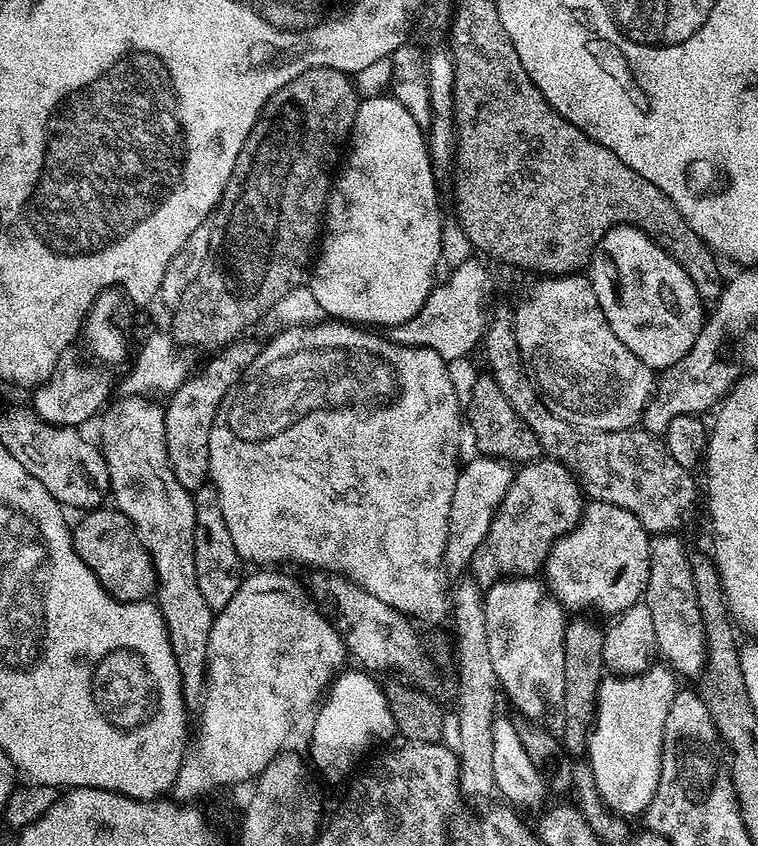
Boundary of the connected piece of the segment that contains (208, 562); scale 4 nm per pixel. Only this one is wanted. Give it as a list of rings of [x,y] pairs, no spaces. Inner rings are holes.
[[[206,482],[202,487],[195,489],[194,499],[194,570],[198,574],[198,590],[202,590],[202,598],[214,610],[224,608],[234,597],[241,581],[242,573],[240,567],[242,561],[240,555],[234,550],[234,542],[230,538],[230,530],[226,530],[226,518],[222,518],[222,506],[218,502],[218,490],[210,482]]]

